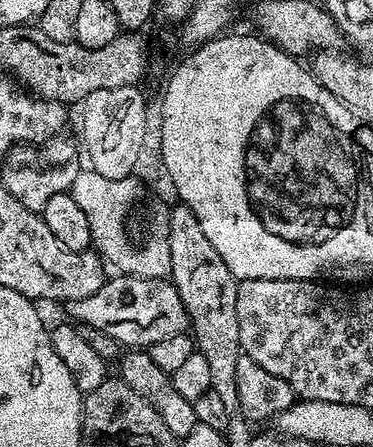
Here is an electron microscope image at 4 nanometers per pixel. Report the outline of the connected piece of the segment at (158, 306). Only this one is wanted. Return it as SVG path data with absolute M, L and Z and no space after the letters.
M118 274L115 277L115 280L114 277L107 279L106 285L96 290L96 294L88 294L88 298L69 301L68 308L70 308L71 316L69 319L79 325L87 324L96 327L97 330L104 330L108 338L116 338L118 344L130 350L148 350L156 342L161 342L163 338L186 332L191 327L189 314L185 310L180 294L177 293L176 286L169 279L145 280L139 276L125 274Z

